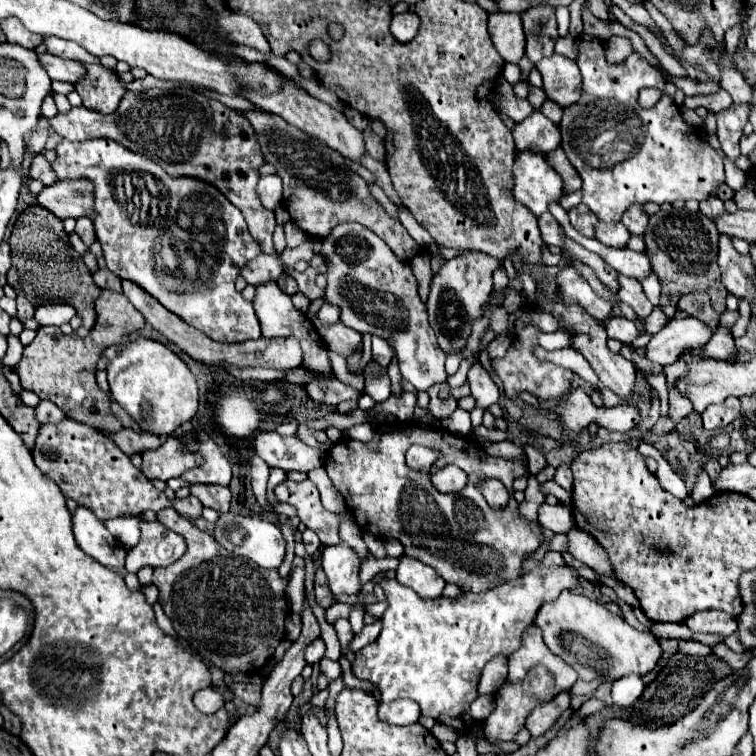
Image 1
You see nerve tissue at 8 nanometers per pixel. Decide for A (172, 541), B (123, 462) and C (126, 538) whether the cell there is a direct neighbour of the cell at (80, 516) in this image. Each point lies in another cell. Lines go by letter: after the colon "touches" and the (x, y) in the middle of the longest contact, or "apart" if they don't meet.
A: touches (124, 558)
B: touches (92, 512)
C: touches (112, 534)

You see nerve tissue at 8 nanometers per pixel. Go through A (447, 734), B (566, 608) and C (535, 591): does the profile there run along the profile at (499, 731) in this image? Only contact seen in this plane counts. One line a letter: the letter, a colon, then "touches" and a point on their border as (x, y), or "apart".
A: apart
B: touches (554, 652)
C: touches (520, 640)

